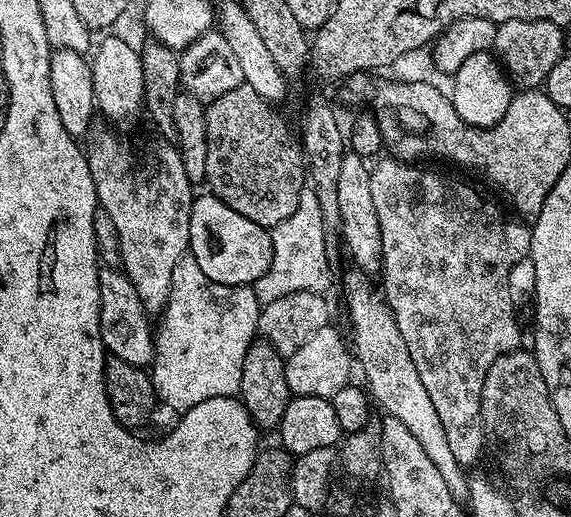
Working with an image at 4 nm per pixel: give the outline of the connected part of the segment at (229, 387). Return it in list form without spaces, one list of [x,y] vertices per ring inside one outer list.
[[[192,255],[175,263],[169,301],[155,325],[155,352],[151,366],[157,400],[169,409],[184,411],[203,399],[240,394],[243,359],[258,336],[262,303],[252,285],[215,283],[199,271]]]

